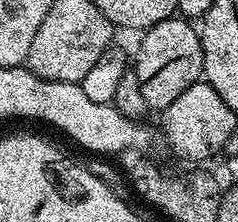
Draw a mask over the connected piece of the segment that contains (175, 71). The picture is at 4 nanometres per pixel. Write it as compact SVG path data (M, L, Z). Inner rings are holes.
M174 16L144 31L141 47L137 50L135 69L143 100L150 111L164 112L179 95L187 92L203 78L203 48L200 33L192 21Z

